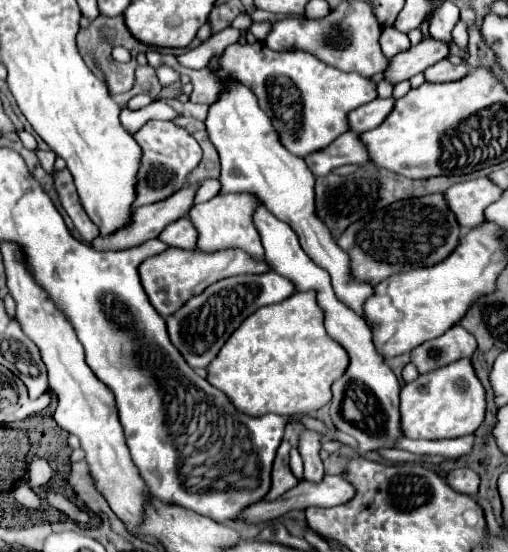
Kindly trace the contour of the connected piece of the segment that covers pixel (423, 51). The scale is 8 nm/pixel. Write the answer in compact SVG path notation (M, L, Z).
M436 39L420 41L418 45L410 47L408 51L402 51L394 55L384 69L384 81L396 85L400 81L406 81L418 73L424 73L426 67L438 63L448 55L448 45L440 43Z

